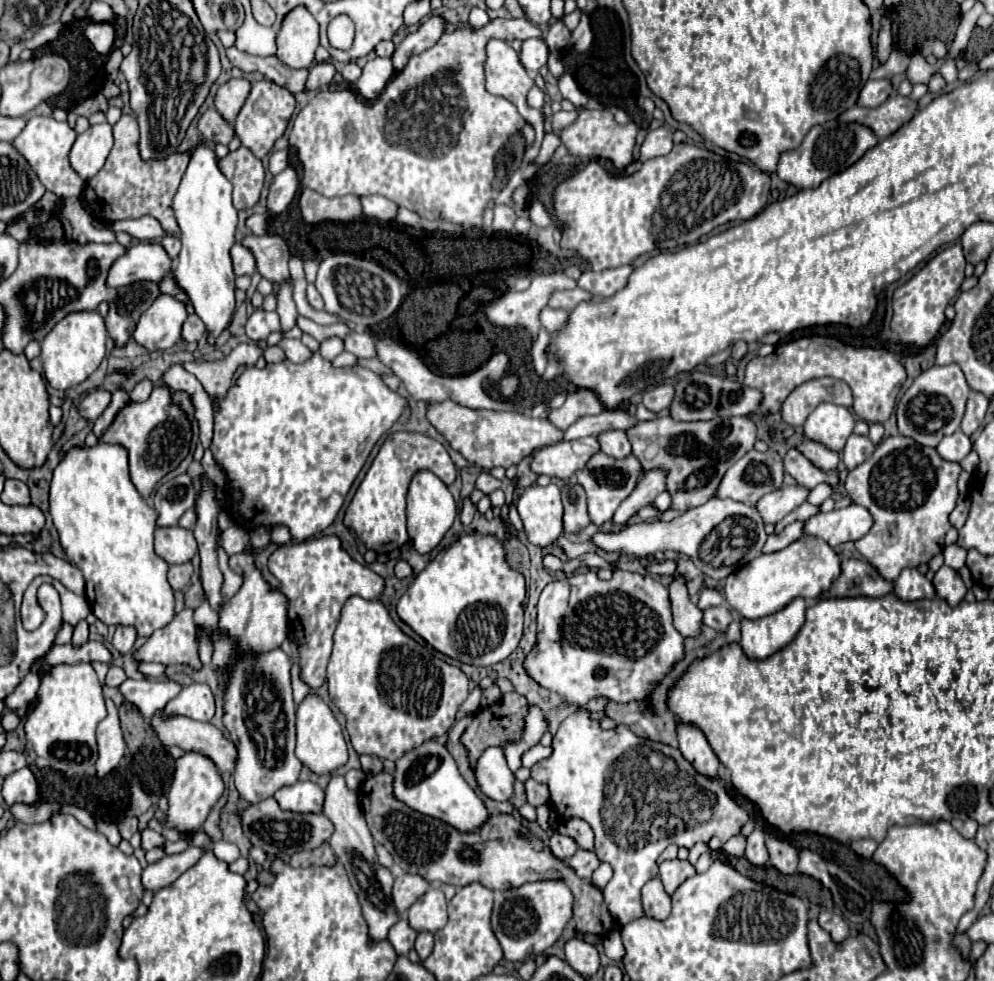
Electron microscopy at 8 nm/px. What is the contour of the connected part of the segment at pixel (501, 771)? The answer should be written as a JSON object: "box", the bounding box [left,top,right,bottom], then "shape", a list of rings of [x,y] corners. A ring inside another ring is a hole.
{"box":[474,748,516,802],"shape":[[[488,748],[478,760],[474,776],[488,798],[498,802],[508,802],[512,798],[516,776],[508,768],[502,748]]]}

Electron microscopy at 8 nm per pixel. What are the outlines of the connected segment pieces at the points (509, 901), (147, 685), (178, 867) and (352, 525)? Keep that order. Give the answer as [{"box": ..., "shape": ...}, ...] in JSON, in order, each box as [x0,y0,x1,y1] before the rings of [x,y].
[{"box":[492,880,572,962],"shape":[[[542,880],[496,894],[492,930],[504,950],[504,958],[512,962],[524,962],[532,956],[544,954],[548,946],[552,946],[560,938],[570,918],[572,918],[570,888],[562,880]]]},{"box":[118,678,182,722],"shape":[[[128,678],[118,686],[118,692],[124,696],[124,700],[136,704],[136,708],[140,710],[146,722],[150,722],[150,718],[158,710],[162,710],[166,702],[172,700],[180,690],[182,686],[178,682],[172,682],[166,678],[164,680],[150,680],[150,678],[130,680]]]},{"box":[142,846,206,892],"shape":[[[188,846],[180,854],[164,856],[162,860],[158,860],[154,864],[148,864],[148,868],[144,868],[144,872],[142,872],[142,884],[144,884],[144,888],[156,892],[156,890],[172,884],[184,870],[192,868],[202,858],[204,852],[206,852],[206,848]]]},{"box":[344,432,456,552],"shape":[[[394,432],[390,434],[380,452],[376,454],[370,470],[366,472],[362,484],[358,486],[352,502],[344,514],[344,526],[354,530],[366,548],[374,552],[392,552],[408,542],[406,534],[406,492],[408,484],[418,470],[434,472],[444,484],[452,484],[456,478],[456,466],[448,456],[446,448],[424,434],[418,432]]]}]

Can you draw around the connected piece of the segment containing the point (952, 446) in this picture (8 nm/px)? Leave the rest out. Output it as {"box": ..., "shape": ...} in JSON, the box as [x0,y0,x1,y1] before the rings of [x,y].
{"box":[936,430,972,462],"shape":[[[956,430],[954,434],[944,436],[936,450],[938,450],[938,454],[940,454],[944,460],[962,462],[962,460],[970,454],[972,442],[970,442],[970,438],[968,438],[962,430]]]}

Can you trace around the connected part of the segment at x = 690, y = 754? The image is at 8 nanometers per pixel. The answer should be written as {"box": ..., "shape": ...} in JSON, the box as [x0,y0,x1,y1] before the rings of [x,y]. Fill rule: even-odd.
{"box":[676,720,720,778],"shape":[[[678,720],[676,734],[678,734],[678,742],[680,742],[680,752],[684,754],[684,758],[700,774],[714,778],[720,762],[718,762],[718,756],[714,754],[714,750],[710,748],[706,736],[702,734],[702,730],[696,728],[694,724],[686,724],[686,722]]]}

